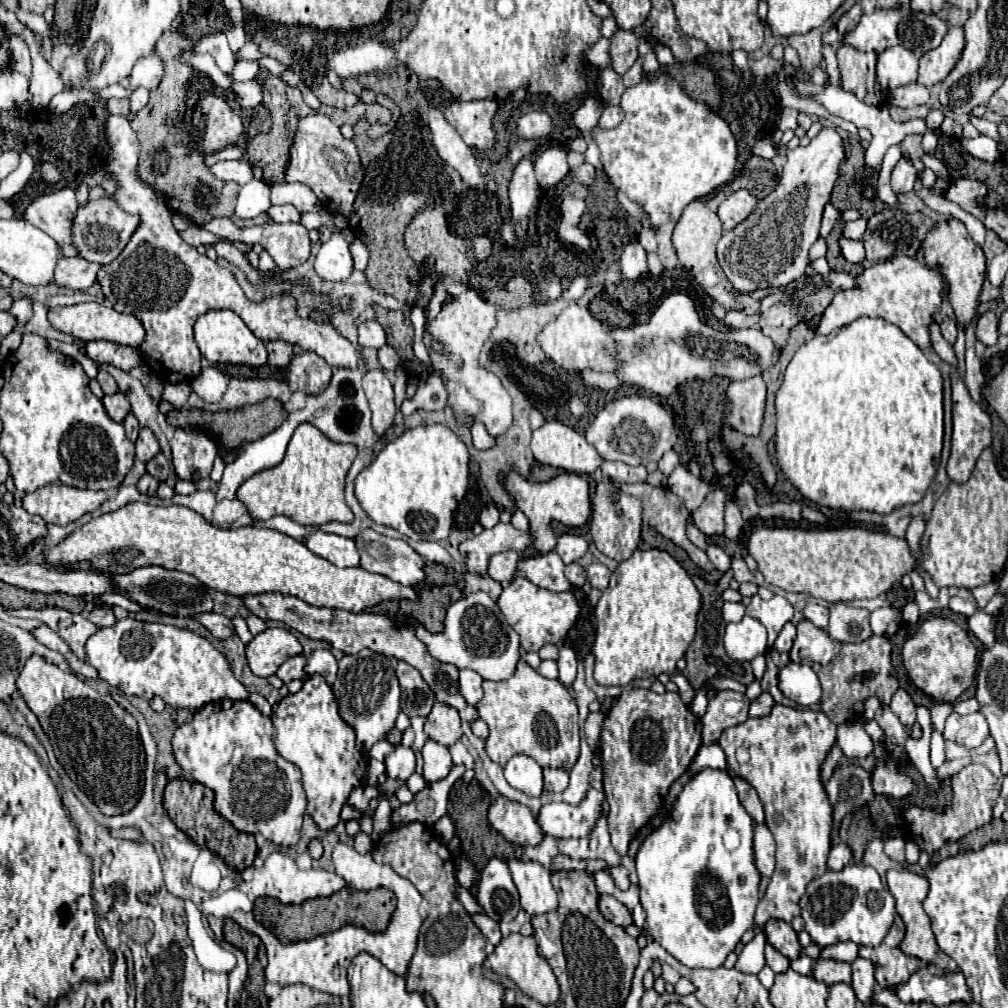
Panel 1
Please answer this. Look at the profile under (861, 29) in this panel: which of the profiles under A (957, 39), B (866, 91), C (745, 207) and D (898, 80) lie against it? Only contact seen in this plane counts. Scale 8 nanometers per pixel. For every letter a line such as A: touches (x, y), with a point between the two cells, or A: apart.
A: touches (938, 44)
B: touches (858, 49)
C: apart
D: touches (903, 46)

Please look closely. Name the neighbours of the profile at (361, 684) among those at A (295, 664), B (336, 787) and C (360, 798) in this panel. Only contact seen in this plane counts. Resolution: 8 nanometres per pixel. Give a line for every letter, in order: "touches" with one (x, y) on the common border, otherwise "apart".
A: apart
B: touches (345, 722)
C: apart

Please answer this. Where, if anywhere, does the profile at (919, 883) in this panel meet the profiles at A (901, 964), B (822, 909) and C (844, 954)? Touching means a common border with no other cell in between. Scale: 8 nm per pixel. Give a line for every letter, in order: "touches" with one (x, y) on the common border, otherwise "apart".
A: touches (902, 940)
B: touches (892, 895)
C: apart

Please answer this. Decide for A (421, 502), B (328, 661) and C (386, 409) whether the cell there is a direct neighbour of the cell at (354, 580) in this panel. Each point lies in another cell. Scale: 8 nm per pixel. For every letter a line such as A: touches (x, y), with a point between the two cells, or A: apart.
A: apart
B: apart
C: apart

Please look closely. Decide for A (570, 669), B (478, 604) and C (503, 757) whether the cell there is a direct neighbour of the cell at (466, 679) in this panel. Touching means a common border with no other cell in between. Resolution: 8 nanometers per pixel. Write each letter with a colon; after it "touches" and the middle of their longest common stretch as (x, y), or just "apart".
A: apart
B: touches (475, 670)
C: touches (483, 693)

